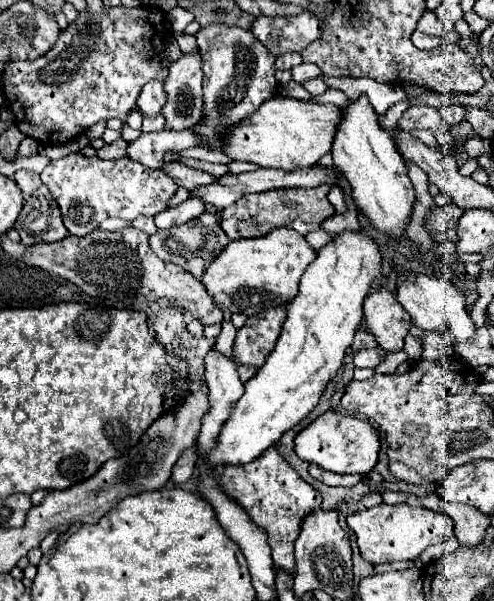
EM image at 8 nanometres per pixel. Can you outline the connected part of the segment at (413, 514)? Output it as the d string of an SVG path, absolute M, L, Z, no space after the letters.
M378 504L374 508L354 512L346 518L346 522L358 538L362 558L372 564L416 560L428 546L454 538L452 520L446 514L412 504Z

